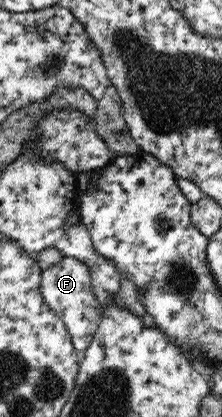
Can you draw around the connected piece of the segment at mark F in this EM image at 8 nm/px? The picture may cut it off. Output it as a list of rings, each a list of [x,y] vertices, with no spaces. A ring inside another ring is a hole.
[[[64,256],[58,264],[41,272],[40,292],[45,303],[66,325],[74,350],[83,354],[95,337],[100,321],[100,305],[95,298],[85,264],[77,258]]]

